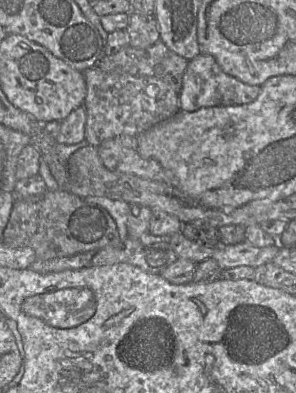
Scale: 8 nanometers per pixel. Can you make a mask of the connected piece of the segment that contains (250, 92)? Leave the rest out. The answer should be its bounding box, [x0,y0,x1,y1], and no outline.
[179,53,261,112]

